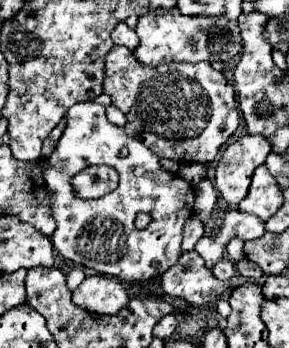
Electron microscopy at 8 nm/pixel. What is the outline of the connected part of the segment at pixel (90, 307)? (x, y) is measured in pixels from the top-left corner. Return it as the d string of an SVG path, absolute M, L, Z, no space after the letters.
M91 274L79 284L79 288L73 290L73 304L97 318L103 318L123 310L123 306L129 304L129 294L119 280L111 276Z

